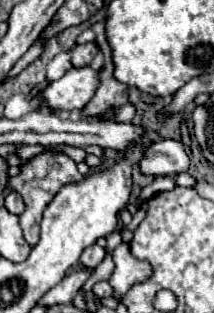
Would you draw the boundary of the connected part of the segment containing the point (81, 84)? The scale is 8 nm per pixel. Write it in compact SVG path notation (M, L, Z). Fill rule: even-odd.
M72 67L58 81L48 83L42 89L42 103L52 111L72 111L82 109L88 99L96 93L96 83L100 83L100 69Z

